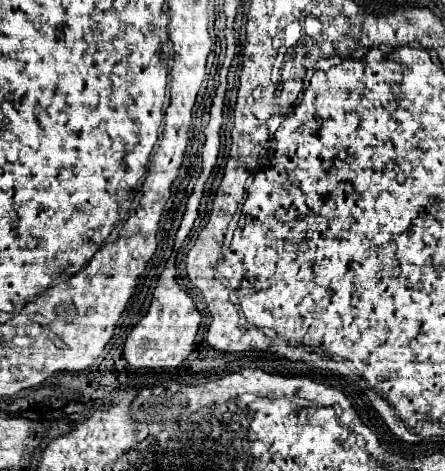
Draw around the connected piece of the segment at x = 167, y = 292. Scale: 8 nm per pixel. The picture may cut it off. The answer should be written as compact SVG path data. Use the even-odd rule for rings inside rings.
M158 282L144 318L132 328L124 344L124 358L132 368L176 368L192 352L200 326L200 312L192 298L174 282Z

